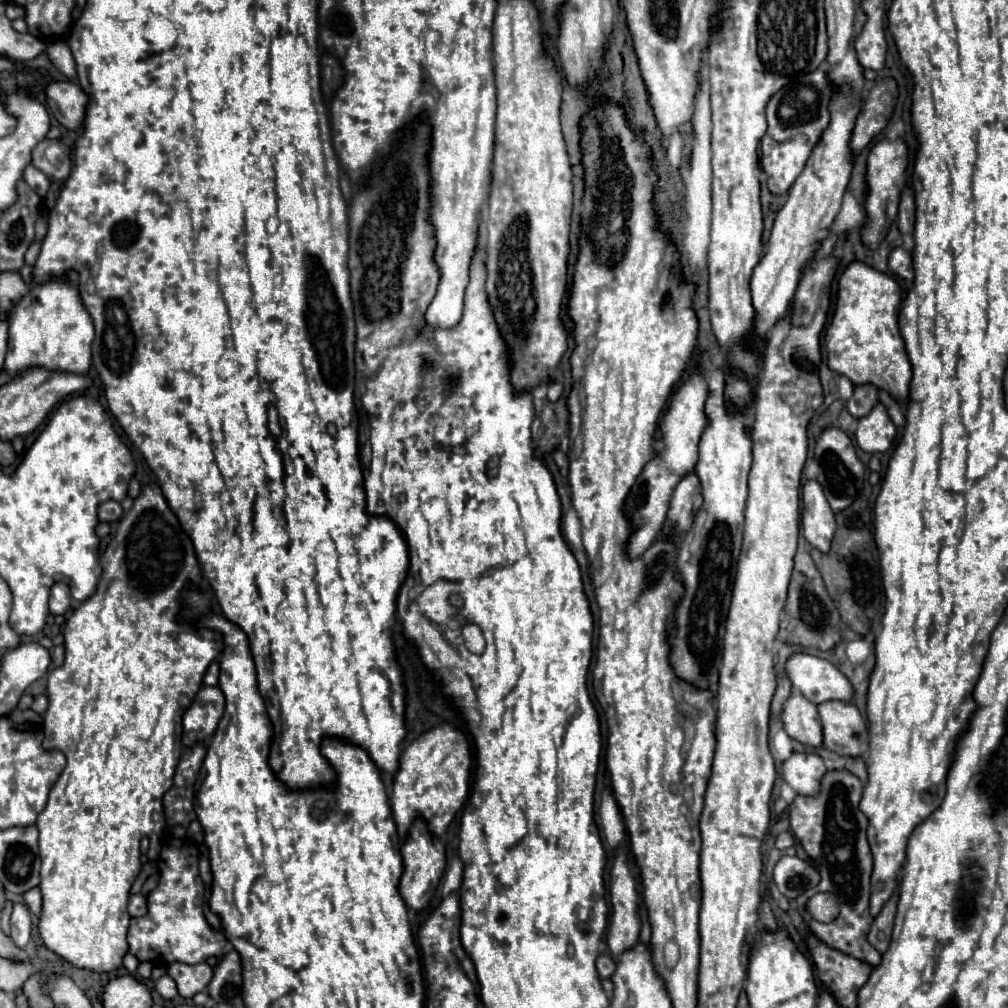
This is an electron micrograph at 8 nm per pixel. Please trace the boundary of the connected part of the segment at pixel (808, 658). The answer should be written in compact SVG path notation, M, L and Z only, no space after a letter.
M795 652L787 658L785 670L793 688L813 704L821 704L825 700L849 702L853 696L849 680L825 658Z

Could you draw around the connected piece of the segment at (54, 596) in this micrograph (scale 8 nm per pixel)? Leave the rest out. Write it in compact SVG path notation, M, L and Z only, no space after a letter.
M57 582L51 588L51 596L49 596L49 610L51 614L65 614L71 606L71 596L69 596L69 588L63 582Z

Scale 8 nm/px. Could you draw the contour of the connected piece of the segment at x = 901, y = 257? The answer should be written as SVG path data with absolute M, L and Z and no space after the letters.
M895 248L891 254L889 254L889 270L903 278L903 280L913 280L913 260L911 260L911 254L903 248Z

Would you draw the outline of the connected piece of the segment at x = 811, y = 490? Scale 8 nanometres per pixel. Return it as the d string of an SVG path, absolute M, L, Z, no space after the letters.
M807 480L803 484L801 524L807 542L817 550L827 552L829 542L835 534L835 514L817 480Z

